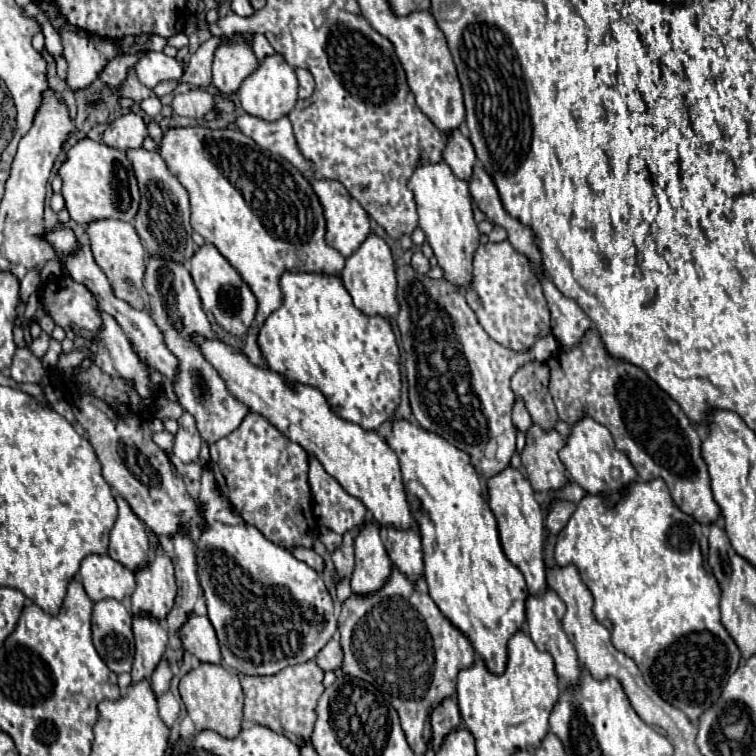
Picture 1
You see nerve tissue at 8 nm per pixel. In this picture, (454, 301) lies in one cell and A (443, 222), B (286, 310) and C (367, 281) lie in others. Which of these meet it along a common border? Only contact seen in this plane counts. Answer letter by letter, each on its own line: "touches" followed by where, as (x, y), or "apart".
A: touches (453, 283)
B: touches (401, 352)
C: touches (395, 291)

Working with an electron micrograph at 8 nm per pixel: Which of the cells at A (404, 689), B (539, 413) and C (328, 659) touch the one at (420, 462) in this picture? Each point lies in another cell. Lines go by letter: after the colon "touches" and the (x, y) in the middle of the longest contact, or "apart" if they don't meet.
A: touches (448, 618)
B: apart
C: apart

